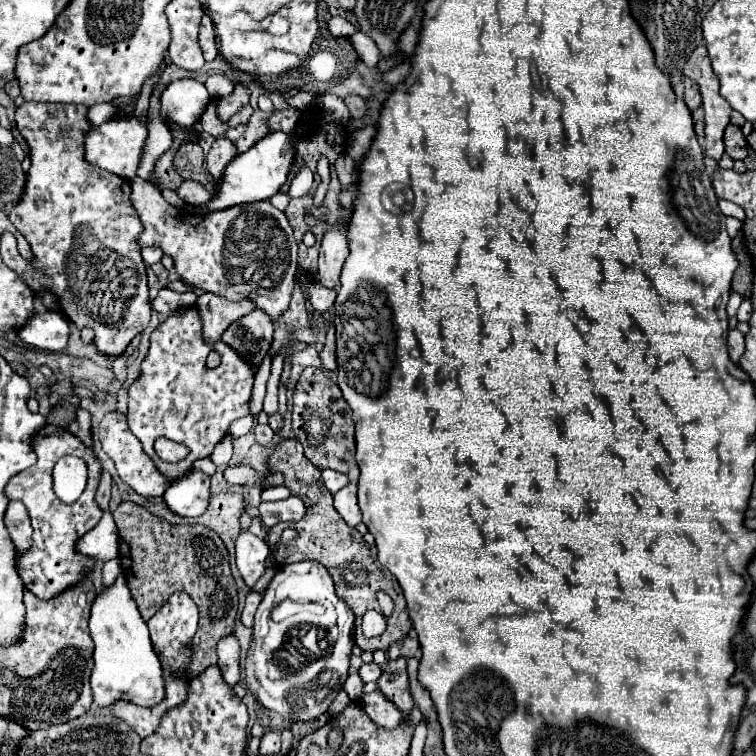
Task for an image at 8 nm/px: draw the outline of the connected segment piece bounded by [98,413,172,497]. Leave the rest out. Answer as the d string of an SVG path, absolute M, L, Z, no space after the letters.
M122 413L104 415L104 419L100 421L98 439L102 443L104 453L114 461L120 479L124 483L128 483L136 493L140 493L144 497L158 497L172 485L172 481L168 481L168 477L160 477L156 465L152 465L152 459L144 453L140 441L136 437L132 437L128 423L126 423L126 415L122 415Z

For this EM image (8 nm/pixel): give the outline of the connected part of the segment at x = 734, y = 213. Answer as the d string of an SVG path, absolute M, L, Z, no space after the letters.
M719 199L718 205L725 216L734 217L740 221L743 221L746 217L744 210L740 206L728 200Z

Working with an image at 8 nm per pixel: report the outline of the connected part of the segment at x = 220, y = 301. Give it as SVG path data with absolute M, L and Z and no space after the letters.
M202 293L196 299L194 307L200 309L200 319L204 325L202 337L210 343L220 341L224 329L228 329L230 323L238 321L254 309L250 301L228 301L214 293Z

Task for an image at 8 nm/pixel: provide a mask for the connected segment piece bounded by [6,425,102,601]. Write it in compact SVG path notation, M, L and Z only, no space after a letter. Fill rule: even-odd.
M44 425L44 429L40 429L36 435L39 436L32 439L34 442L31 442L31 445L38 455L38 461L36 461L36 465L28 467L26 471L22 471L10 479L10 483L6 487L6 495L12 501L14 499L22 501L30 513L30 521L32 521L32 529L34 529L32 545L24 555L18 557L18 573L24 581L24 587L44 601L44 599L52 599L52 597L60 595L64 589L80 583L94 569L94 565L90 565L90 559L76 551L76 543L84 533L94 529L102 517L102 509L94 501L98 481L100 481L100 461L94 457L90 447L86 447L76 435L72 435L70 431L66 431L62 427ZM64 455L76 455L88 467L86 488L82 497L72 505L62 503L52 489L52 467Z

